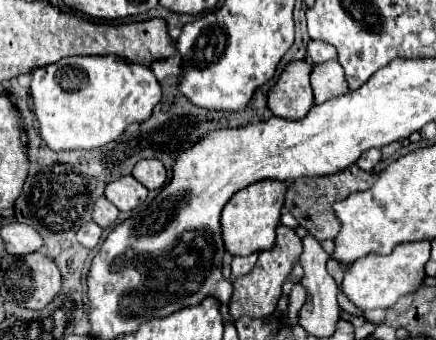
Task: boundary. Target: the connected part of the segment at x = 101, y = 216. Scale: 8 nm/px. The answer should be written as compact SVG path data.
M100 197L96 203L94 203L94 209L92 209L92 219L102 227L110 227L116 223L116 217L118 217L118 209L106 199L106 197Z

